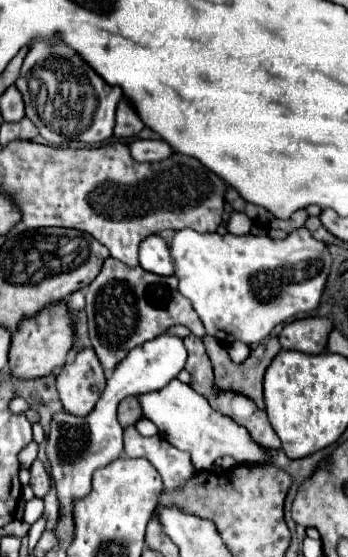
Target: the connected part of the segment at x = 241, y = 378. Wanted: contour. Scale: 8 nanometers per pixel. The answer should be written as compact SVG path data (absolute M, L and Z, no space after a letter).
M205 336L203 342L205 342L205 348L207 348L207 354L211 358L211 364L213 364L213 372L215 372L215 386L219 390L231 390L235 394L243 394L247 398L251 398L259 408L265 408L265 402L263 402L263 374L269 366L269 362L275 358L277 352L281 352L281 344L277 338L267 338L269 342L261 342L259 346L255 346L249 354L249 358L241 364L235 364L231 362L225 346L221 346L213 336Z

